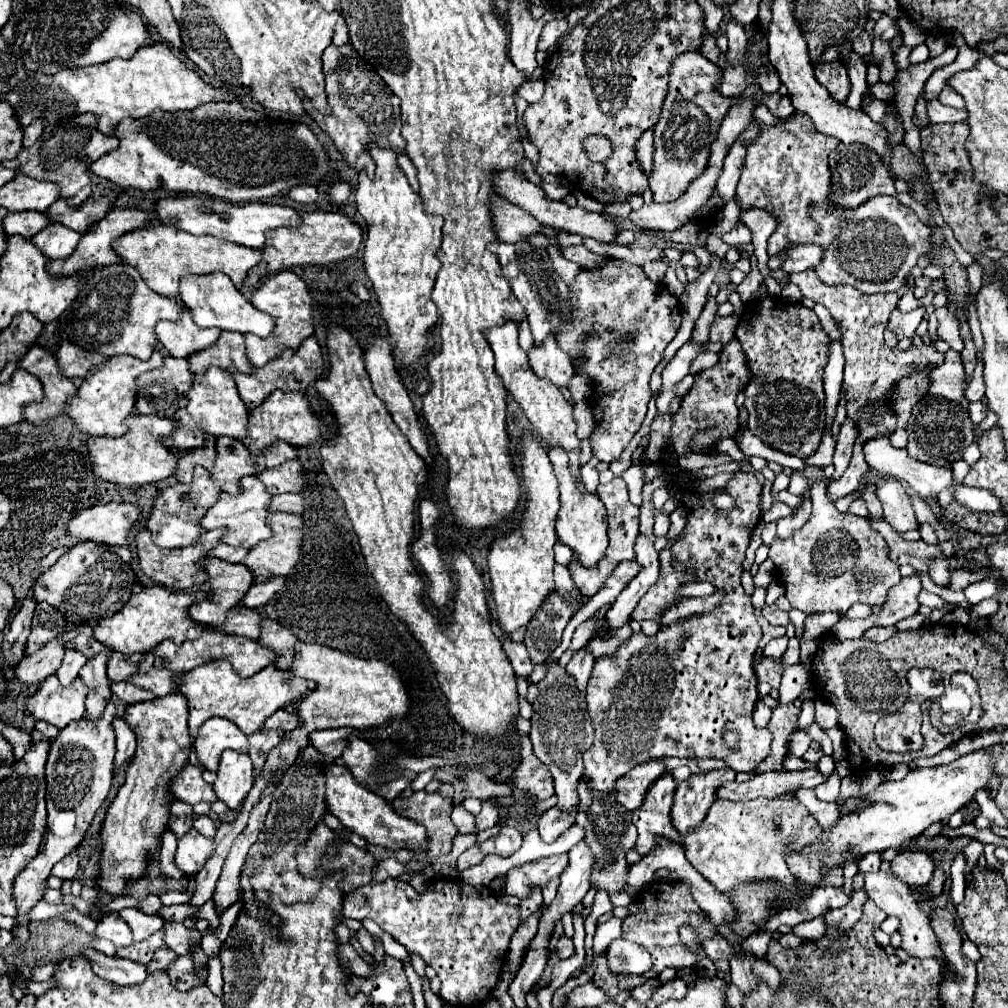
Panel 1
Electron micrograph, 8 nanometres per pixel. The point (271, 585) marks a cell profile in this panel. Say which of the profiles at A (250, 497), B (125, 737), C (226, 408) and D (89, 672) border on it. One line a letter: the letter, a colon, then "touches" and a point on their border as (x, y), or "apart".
A: apart
B: apart
C: apart
D: apart

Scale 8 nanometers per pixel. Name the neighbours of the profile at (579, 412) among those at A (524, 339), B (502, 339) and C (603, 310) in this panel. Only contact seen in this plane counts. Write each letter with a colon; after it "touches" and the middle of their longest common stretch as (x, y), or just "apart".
A: apart
B: touches (575, 425)
C: touches (592, 416)

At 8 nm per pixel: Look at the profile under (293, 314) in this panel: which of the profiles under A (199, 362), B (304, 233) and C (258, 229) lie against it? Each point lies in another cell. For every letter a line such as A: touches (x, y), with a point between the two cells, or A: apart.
A: touches (245, 351)
B: touches (272, 274)
C: apart

